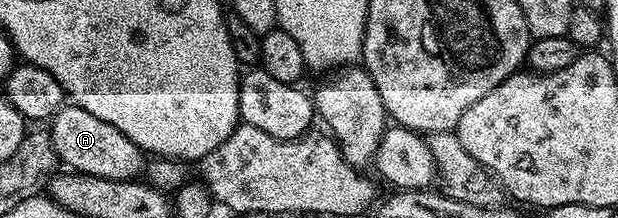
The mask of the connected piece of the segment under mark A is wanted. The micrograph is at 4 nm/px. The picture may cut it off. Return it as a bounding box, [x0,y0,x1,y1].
[47,103,147,181]

